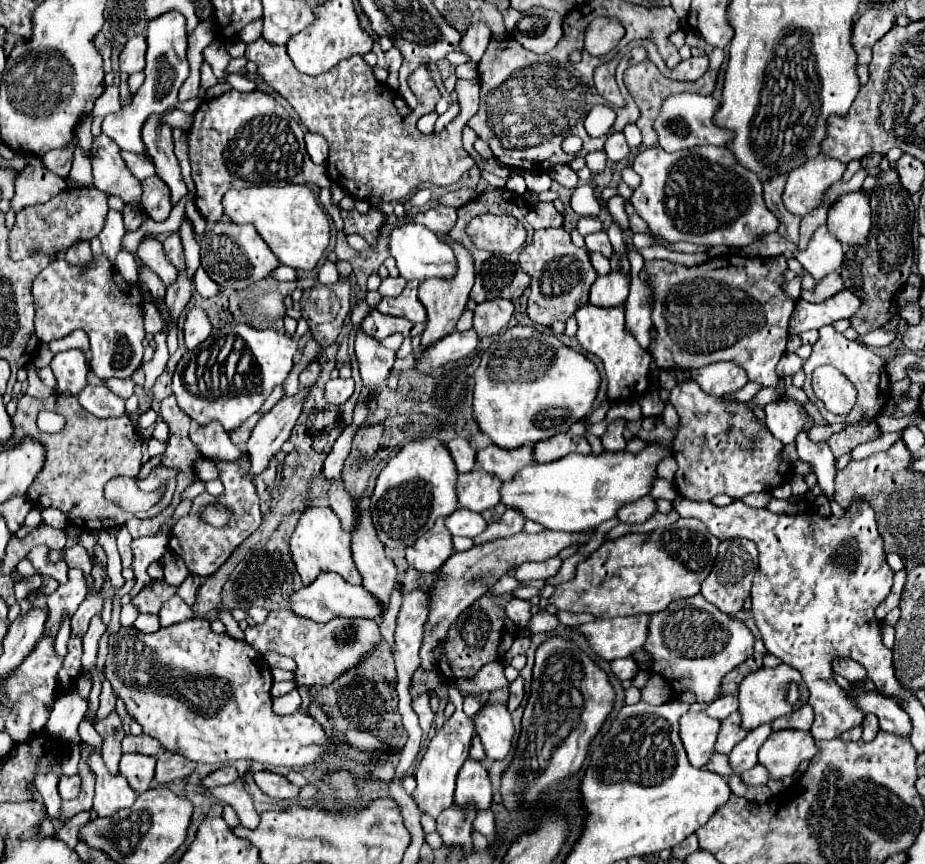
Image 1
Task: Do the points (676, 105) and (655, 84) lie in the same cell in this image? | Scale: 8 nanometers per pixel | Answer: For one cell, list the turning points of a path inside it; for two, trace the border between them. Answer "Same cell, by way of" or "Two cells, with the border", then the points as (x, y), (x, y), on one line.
Two cells, with the border (657, 145), (658, 137), (654, 124), (656, 118), (661, 114), (666, 98), (683, 93), (698, 93), (702, 96), (712, 95)

